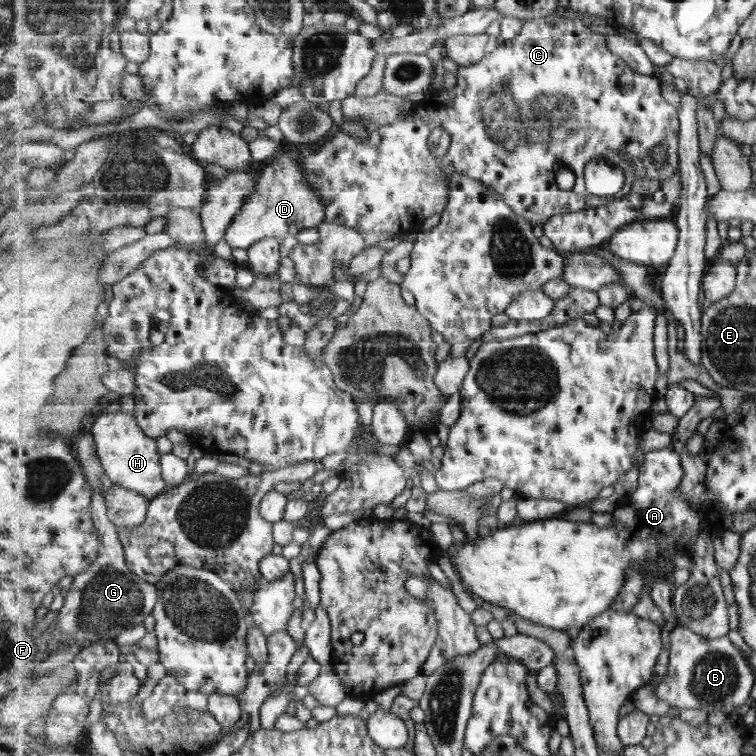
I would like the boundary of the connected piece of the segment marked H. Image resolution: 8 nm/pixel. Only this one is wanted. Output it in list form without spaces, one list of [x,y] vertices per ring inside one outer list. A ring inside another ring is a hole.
[[[102,412],[95,417],[90,430],[95,438],[99,460],[113,484],[134,490],[149,499],[154,499],[167,490],[167,482],[163,478],[162,455],[159,454],[157,442],[139,426],[135,415]]]

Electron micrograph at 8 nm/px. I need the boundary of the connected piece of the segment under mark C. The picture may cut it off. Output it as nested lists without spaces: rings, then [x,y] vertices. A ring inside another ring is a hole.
[[[553,14],[550,17],[525,20],[521,34],[519,34],[517,38],[506,41],[498,51],[493,52],[490,57],[487,56],[482,62],[472,66],[461,67],[456,75],[457,84],[453,90],[442,89],[440,91],[430,91],[422,101],[413,106],[413,109],[407,114],[407,118],[399,117],[394,124],[380,126],[371,120],[364,120],[364,118],[357,119],[356,122],[363,125],[369,135],[367,140],[361,140],[361,138],[353,136],[351,132],[343,130],[334,133],[317,153],[305,152],[305,157],[303,157],[303,174],[307,174],[306,182],[308,186],[318,191],[319,195],[322,195],[322,204],[326,207],[326,222],[342,224],[357,229],[363,234],[383,233],[390,234],[390,236],[399,234],[401,237],[404,237],[410,232],[420,233],[423,224],[425,224],[425,218],[429,218],[429,216],[433,216],[433,214],[442,214],[443,210],[445,210],[449,197],[449,179],[455,176],[455,174],[465,173],[477,179],[488,188],[495,190],[504,199],[505,203],[509,203],[515,208],[517,214],[521,214],[523,218],[527,218],[527,222],[531,222],[531,226],[541,226],[544,225],[549,218],[557,214],[581,212],[587,209],[601,207],[604,202],[607,202],[607,198],[597,197],[586,190],[585,166],[587,166],[587,162],[591,162],[593,158],[597,160],[597,156],[603,156],[603,158],[607,160],[607,163],[625,169],[625,175],[627,175],[625,187],[622,192],[617,192],[617,194],[613,196],[614,201],[628,196],[631,190],[633,190],[633,184],[635,184],[637,180],[643,180],[643,178],[667,180],[667,178],[675,174],[677,168],[679,170],[680,112],[661,96],[661,80],[655,78],[653,75],[643,75],[635,71],[633,67],[625,63],[618,55],[615,55],[614,51],[610,50],[606,35],[595,34],[581,18],[565,19],[562,16]],[[435,128],[444,129],[449,133],[451,141],[446,155],[433,156],[431,150],[427,149],[427,138],[433,134]],[[659,144],[665,144],[665,146],[667,146],[667,163],[665,163],[663,167],[659,167],[659,165],[655,163],[655,157],[653,157],[653,151],[651,151],[655,146],[659,146]],[[563,168],[565,168],[565,170],[571,170],[576,178],[575,186],[569,192],[559,190],[559,188],[557,188],[557,182],[555,182],[557,170],[563,170]]]

